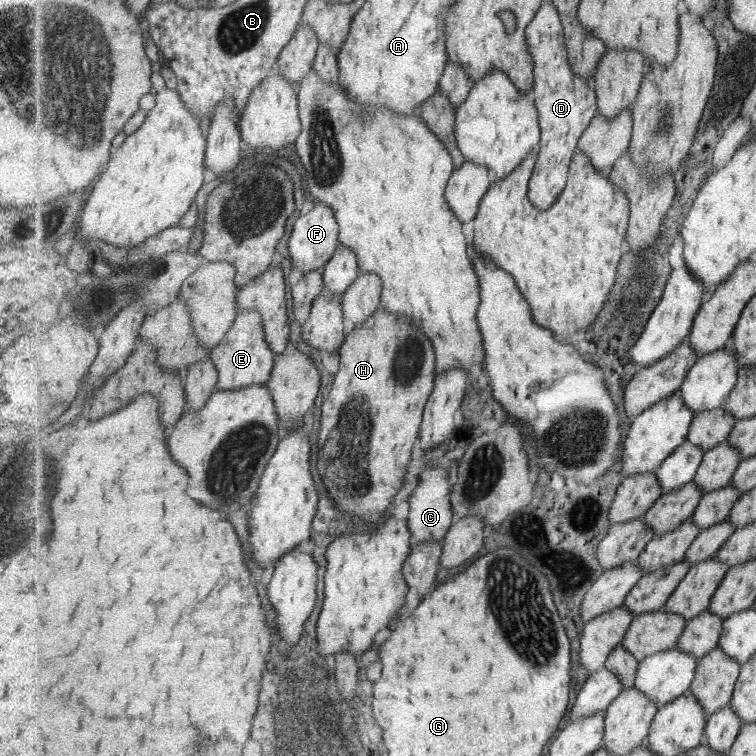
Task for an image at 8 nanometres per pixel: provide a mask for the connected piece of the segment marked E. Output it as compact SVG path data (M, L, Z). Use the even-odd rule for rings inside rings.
M257 309L240 312L227 336L209 356L220 372L217 391L232 391L252 384L267 383L272 377L275 353L266 340L264 318Z

